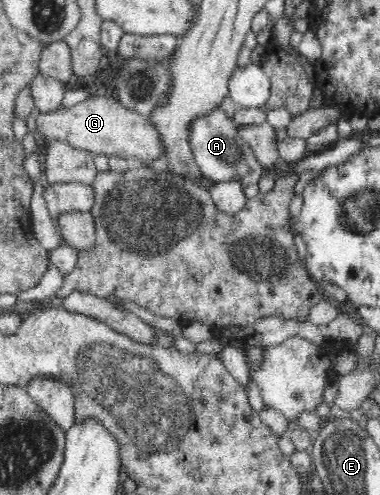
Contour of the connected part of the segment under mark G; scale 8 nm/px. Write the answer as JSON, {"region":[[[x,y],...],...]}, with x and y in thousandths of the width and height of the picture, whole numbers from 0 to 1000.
{"region":[[[247,194],[187,216],[158,212],[132,226],[105,226],[95,238],[97,277],[116,289],[166,285],[205,303],[226,303],[247,313],[358,319],[405,325],[429,319],[429,285],[395,236],[368,232],[311,208],[292,194]]]}

